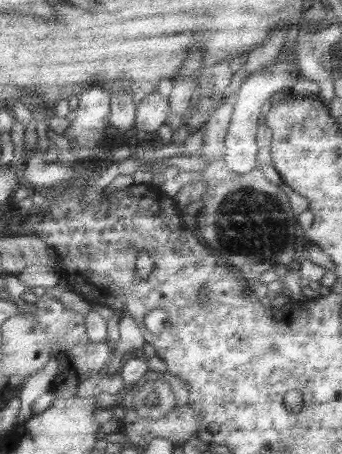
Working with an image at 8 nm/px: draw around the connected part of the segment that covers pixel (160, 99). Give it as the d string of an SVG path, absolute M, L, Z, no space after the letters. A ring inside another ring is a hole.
M161 93L145 97L137 109L137 129L143 133L159 133L171 113L171 99Z

